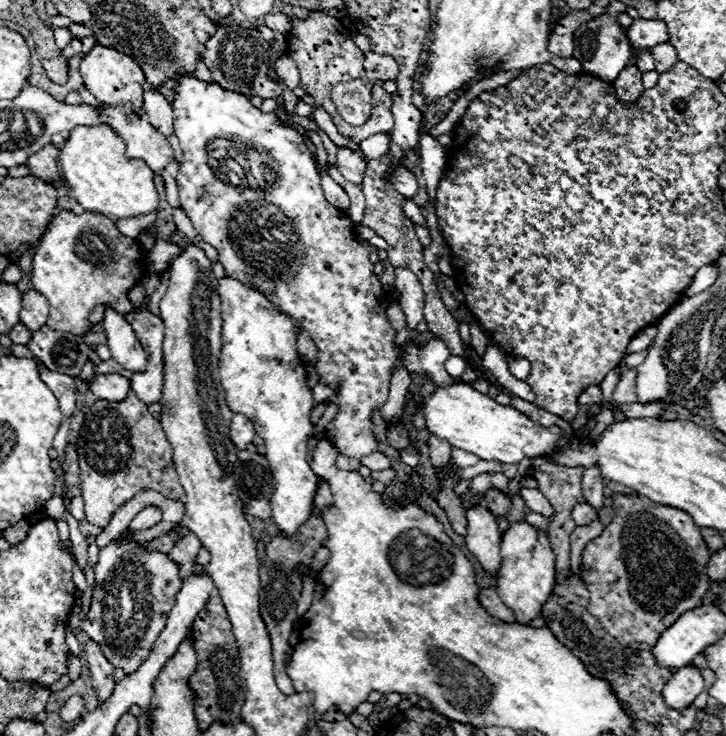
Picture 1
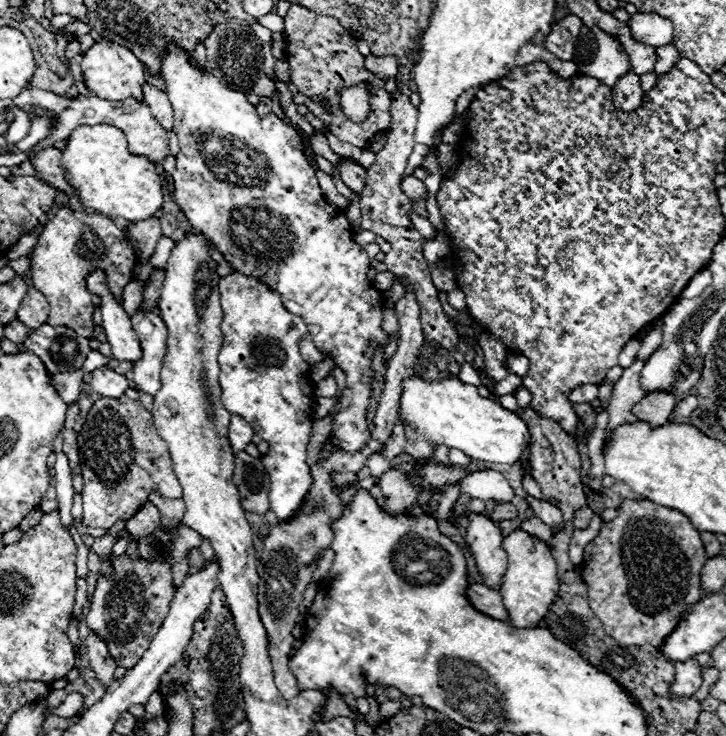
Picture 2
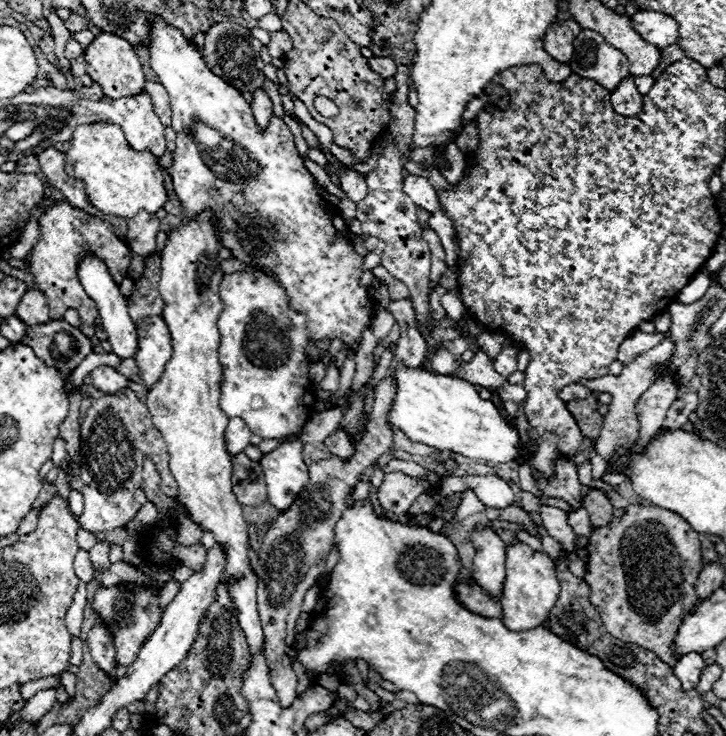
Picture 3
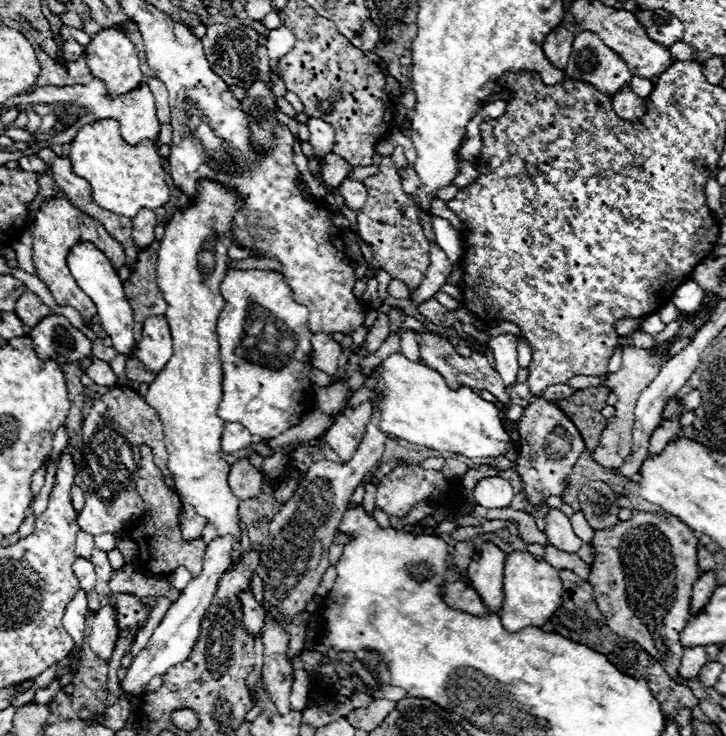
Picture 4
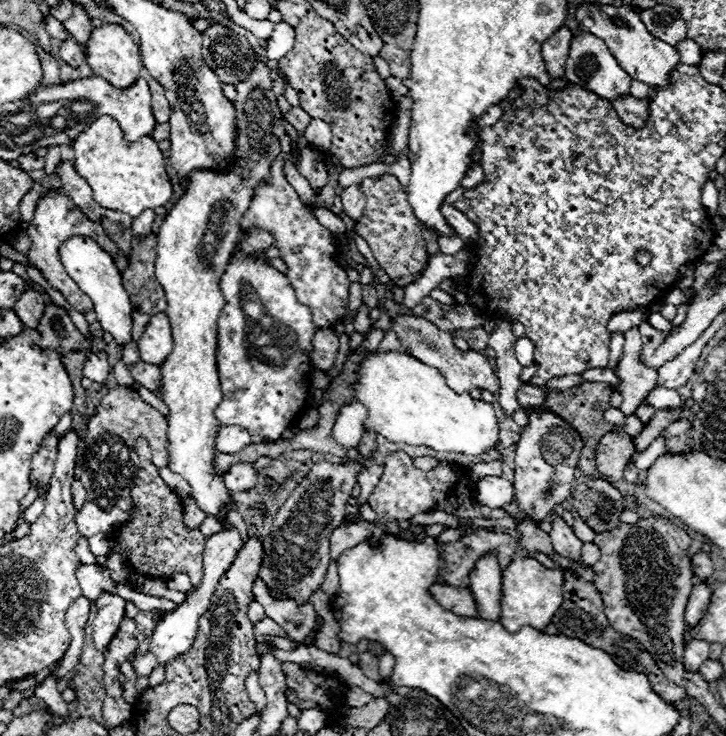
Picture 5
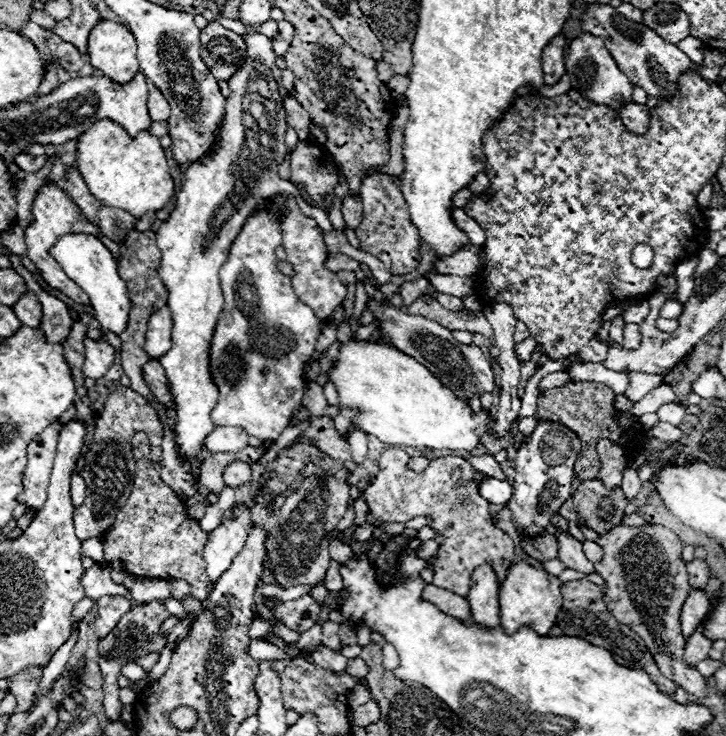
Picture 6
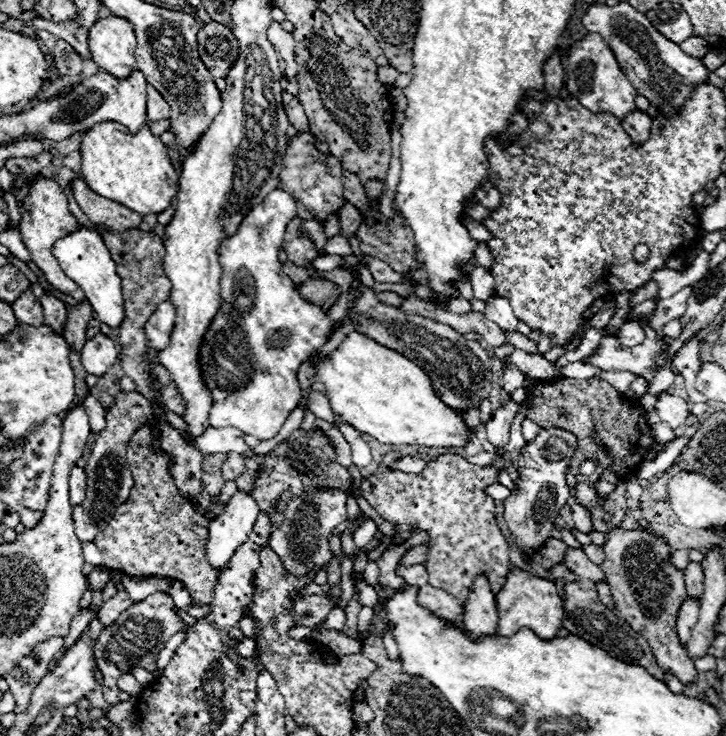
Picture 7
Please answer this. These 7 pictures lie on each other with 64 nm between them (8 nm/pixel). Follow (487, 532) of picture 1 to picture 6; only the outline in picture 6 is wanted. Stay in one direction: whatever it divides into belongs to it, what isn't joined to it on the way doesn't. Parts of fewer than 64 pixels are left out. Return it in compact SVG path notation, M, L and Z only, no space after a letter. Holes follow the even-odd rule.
M478 566L472 574L470 582L470 622L482 628L498 628L500 626L500 604L498 604L498 584L494 570L486 566Z

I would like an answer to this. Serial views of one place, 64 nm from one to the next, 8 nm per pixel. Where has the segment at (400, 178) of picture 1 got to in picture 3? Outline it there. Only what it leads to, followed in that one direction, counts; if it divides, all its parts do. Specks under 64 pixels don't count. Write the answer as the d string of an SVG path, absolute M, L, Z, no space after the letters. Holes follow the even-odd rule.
M408 174L404 178L404 192L412 198L412 202L416 202L416 206L422 206L428 212L438 212L438 210L442 212L442 206L438 202L438 194L426 178Z

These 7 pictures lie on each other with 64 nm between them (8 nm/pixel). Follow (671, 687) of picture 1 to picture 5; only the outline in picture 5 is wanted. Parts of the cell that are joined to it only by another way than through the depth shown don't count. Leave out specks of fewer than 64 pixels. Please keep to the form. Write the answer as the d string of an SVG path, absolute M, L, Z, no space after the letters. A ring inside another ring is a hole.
M706 640L688 642L684 648L684 668L690 672L698 672L700 664L708 660L708 652L710 652L710 642Z

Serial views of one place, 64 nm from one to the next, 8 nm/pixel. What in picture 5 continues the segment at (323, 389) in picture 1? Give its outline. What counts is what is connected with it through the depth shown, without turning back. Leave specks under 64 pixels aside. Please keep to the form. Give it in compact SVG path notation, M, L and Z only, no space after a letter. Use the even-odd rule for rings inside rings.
M332 328L318 330L314 336L314 350L310 354L310 362L318 370L328 370L338 354L338 336Z

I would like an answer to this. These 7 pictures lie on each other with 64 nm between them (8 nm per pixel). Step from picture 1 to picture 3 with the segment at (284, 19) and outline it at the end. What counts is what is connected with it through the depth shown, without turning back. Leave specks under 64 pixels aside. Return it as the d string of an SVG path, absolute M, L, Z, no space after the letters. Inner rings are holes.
M270 12L270 14L266 14L266 18L258 20L258 26L264 28L264 30L268 30L268 32L276 32L276 30L282 28L282 24L280 24L280 16L274 14L274 12Z

